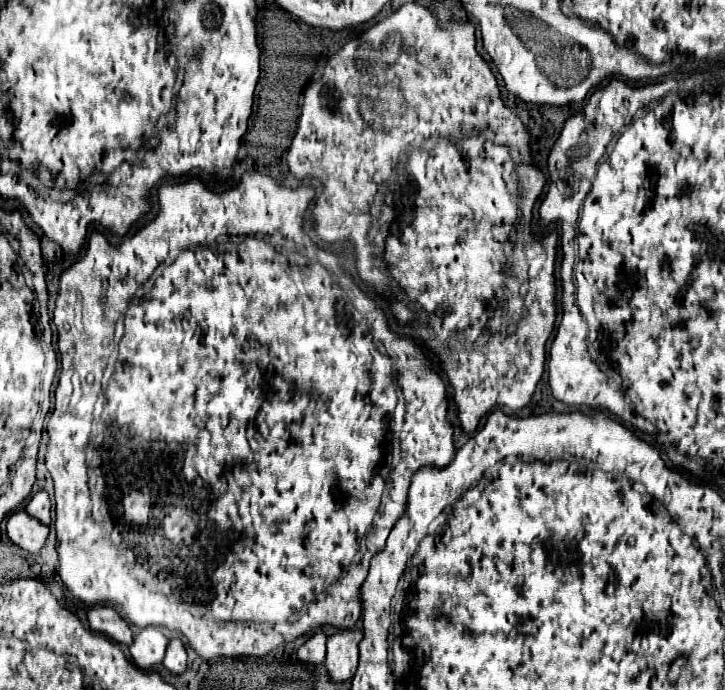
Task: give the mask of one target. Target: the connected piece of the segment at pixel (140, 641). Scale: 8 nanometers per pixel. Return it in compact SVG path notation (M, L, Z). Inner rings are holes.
M150 626L136 630L134 640L130 644L130 656L138 668L152 668L162 662L166 654L168 638L162 634L162 630Z

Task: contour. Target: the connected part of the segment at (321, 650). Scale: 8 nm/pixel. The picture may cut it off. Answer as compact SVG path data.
M322 630L316 632L298 648L298 658L312 664L320 664L324 660L324 654L326 654L326 634Z

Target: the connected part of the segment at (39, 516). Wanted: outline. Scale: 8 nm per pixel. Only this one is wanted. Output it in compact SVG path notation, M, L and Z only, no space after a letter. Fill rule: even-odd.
M38 490L32 494L32 498L26 502L26 512L30 516L34 516L36 520L40 520L42 524L50 524L50 498L46 490Z

